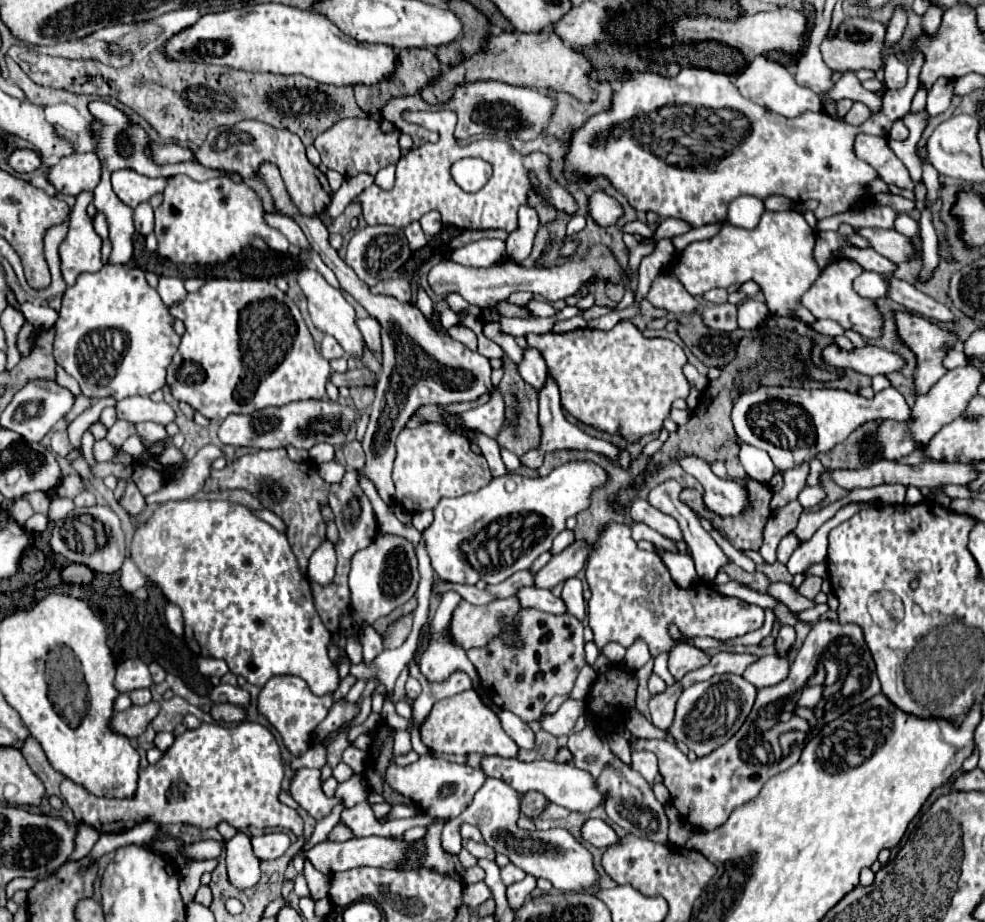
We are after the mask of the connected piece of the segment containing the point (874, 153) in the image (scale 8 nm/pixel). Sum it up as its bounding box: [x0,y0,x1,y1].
[855,134,915,190]

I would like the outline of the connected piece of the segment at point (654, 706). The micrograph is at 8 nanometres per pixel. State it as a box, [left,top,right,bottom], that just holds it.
[649,682,683,730]

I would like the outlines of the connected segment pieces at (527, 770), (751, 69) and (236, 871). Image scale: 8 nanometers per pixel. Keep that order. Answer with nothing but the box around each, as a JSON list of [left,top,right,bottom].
[[481,756,605,812],[731,56,823,118],[227,832,259,890]]

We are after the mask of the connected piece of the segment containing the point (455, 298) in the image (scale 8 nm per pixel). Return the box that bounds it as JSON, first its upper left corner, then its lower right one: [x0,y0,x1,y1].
[445,294,479,312]

